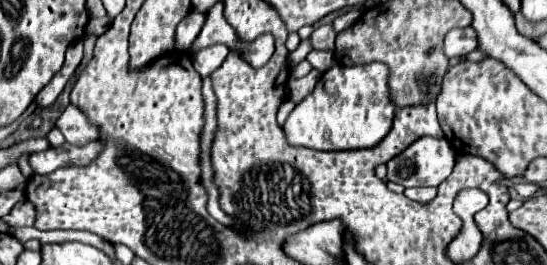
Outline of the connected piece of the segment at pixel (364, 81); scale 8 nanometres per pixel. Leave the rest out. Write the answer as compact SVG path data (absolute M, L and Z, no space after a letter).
M383 63L341 67L333 65L313 93L301 101L287 117L283 131L289 145L301 145L319 151L339 151L339 149L361 149L367 145L377 145L391 129L395 107L387 93L387 67Z

